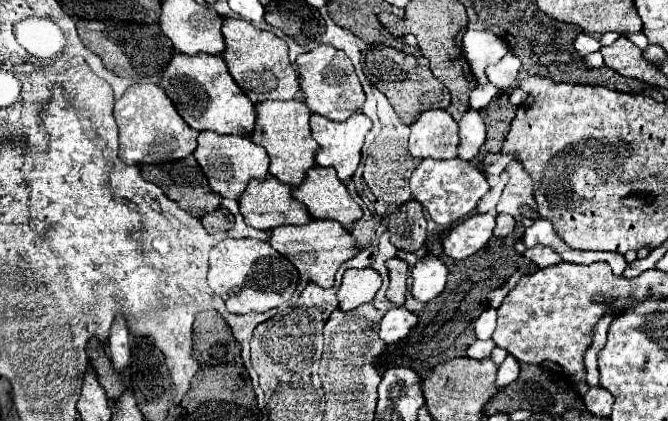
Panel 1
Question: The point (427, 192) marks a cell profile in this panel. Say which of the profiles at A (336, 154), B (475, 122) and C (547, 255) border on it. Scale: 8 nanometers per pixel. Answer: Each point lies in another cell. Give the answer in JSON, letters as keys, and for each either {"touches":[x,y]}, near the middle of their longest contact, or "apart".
{"A":"apart","B":{"touches":[463,159]},"C":"apart"}

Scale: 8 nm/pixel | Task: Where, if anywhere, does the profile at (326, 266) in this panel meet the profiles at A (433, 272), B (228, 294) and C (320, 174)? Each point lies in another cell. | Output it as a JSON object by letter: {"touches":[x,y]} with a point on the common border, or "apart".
{"A":"apart","B":{"touches":[285,258]},"C":{"touches":[331,219]}}

